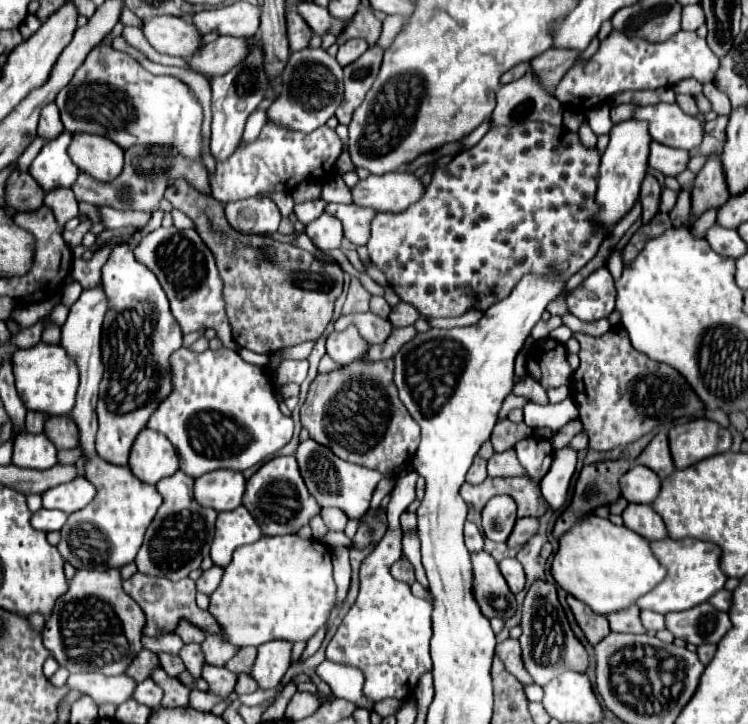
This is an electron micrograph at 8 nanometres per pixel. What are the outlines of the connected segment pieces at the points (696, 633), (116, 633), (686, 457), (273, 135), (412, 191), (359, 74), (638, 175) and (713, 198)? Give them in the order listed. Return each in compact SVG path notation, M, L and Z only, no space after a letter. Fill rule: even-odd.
M708 602L698 604L686 612L668 612L666 628L674 638L684 638L690 644L716 644L732 628L726 612L716 610Z
M78 570L68 592L58 598L52 616L46 620L42 642L56 662L70 674L100 672L106 676L118 676L126 672L126 666L130 666L138 650L142 650L140 638L144 624L146 616L122 590L118 570Z
M696 418L688 424L674 426L668 432L668 442L674 466L688 468L708 456L728 452L732 434L710 418Z
M266 124L254 144L238 146L236 152L226 160L216 164L214 176L210 176L212 184L212 196L226 204L244 200L250 196L256 196L260 192L292 192L296 184L300 184L306 178L326 178L336 168L336 160L342 154L342 140L338 134L328 128L320 126L318 130L310 134L292 132L286 128L278 128L272 124Z
M412 172L368 176L352 188L354 204L374 208L376 212L402 212L418 202L422 194L424 184Z
M380 46L368 48L356 62L352 62L344 68L344 88L346 88L346 92L344 92L344 100L342 100L340 108L336 110L336 118L340 120L340 124L350 122L352 112L362 104L366 92L374 84L378 70L380 70L382 54L384 54L384 50Z
M630 118L626 122L618 122L610 130L610 142L602 154L602 164L600 164L600 180L598 180L598 192L596 192L596 202L600 204L600 212L596 216L596 222L604 228L610 224L618 222L624 218L630 208L634 206L638 194L640 194L640 184L646 176L648 168L648 154L650 154L650 134L646 130L646 122Z
M716 154L710 156L706 166L698 172L692 186L692 214L702 216L706 210L724 206L728 194L726 176L722 172L722 162Z

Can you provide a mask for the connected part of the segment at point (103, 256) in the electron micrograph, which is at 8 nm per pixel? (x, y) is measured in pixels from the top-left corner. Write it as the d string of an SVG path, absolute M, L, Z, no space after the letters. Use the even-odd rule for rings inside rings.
M114 244L112 246L104 246L102 250L94 252L92 260L88 260L88 262L82 260L82 258L74 260L74 264L72 264L72 276L82 284L84 290L90 288L90 286L98 286L98 282L100 282L100 270L102 270L104 262L108 260L108 254L110 254L112 248L114 248Z

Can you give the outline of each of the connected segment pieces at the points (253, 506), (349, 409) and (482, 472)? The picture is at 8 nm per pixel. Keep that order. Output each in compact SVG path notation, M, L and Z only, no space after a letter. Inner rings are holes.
M276 456L268 460L248 482L242 504L256 518L262 534L266 536L282 536L296 534L304 524L310 522L314 514L320 512L320 506L306 490L306 484L298 472L298 464L294 456Z
M360 358L358 362L332 370L328 374L318 374L316 380L310 384L310 392L304 402L304 408L300 410L302 426L310 432L312 440L330 448L338 458L378 472L392 472L394 466L410 462L420 442L420 426L408 414L406 406L402 406L392 378L394 378L392 360L368 364L366 358Z
M474 458L474 462L472 462L472 466L470 466L470 470L468 470L468 474L466 474L466 482L470 482L470 484L480 484L480 482L484 482L486 480L486 460L482 460L482 458Z

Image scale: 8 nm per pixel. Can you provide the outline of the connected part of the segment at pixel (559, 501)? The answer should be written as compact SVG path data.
M564 446L554 454L554 462L540 482L542 496L546 498L546 502L550 502L552 508L560 508L564 504L574 470L576 470L576 452L574 448Z

